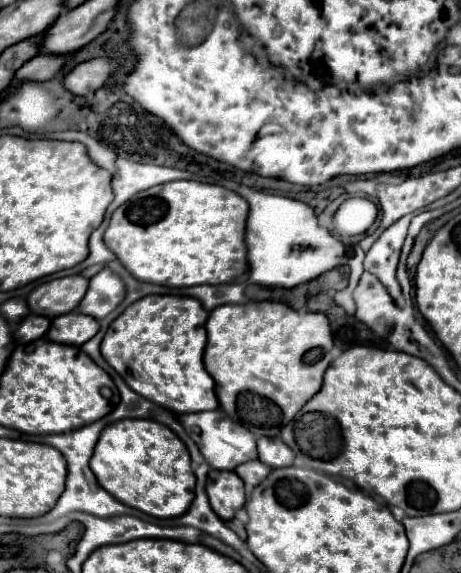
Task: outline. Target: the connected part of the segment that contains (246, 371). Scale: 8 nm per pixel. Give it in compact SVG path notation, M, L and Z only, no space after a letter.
M247 302L247 304L225 304L211 310L207 318L207 348L203 362L207 372L213 376L219 398L219 406L233 422L239 422L247 430L259 436L279 436L281 428L287 426L295 414L305 406L313 394L319 392L323 384L323 374L331 364L333 336L325 314L307 312L297 314L281 302Z

